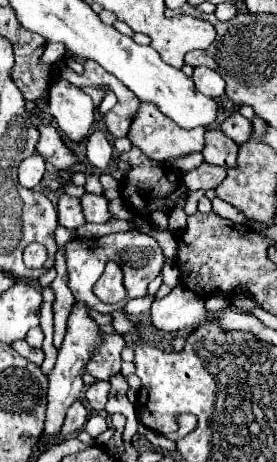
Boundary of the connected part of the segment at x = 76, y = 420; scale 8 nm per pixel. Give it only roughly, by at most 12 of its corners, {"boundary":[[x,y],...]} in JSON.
{"boundary":[[80,399],[70,405],[64,431],[58,437],[78,433],[88,419]]}

